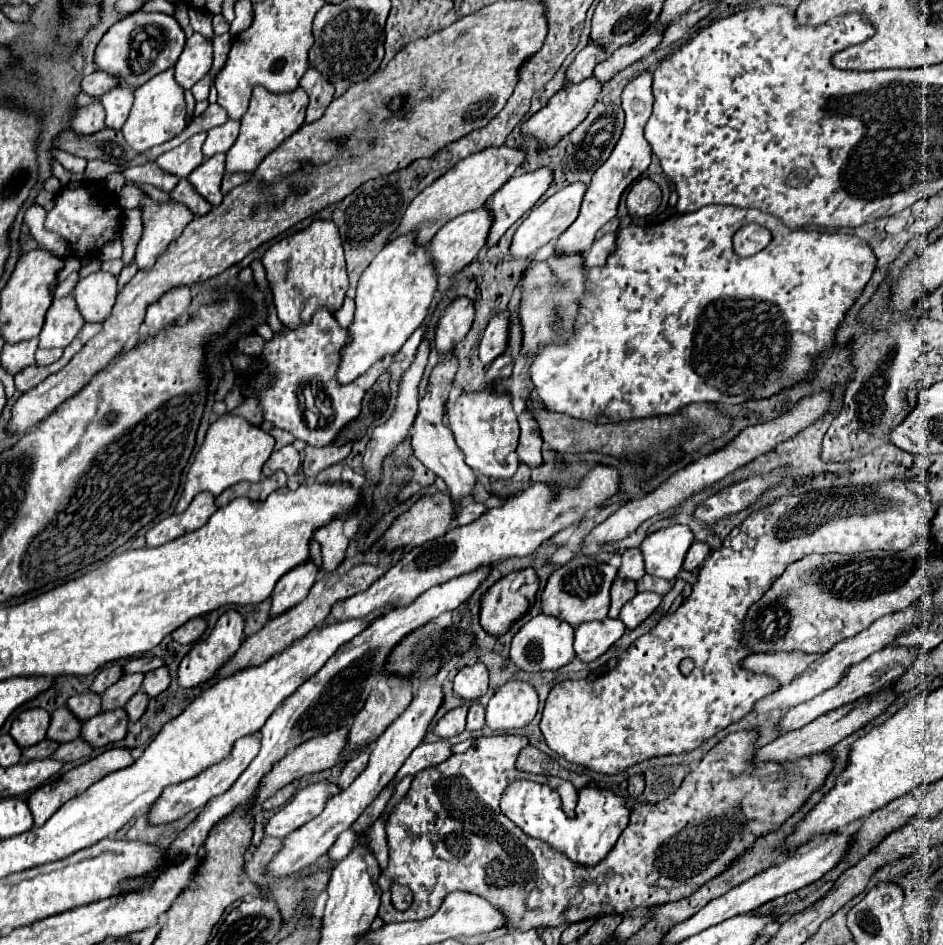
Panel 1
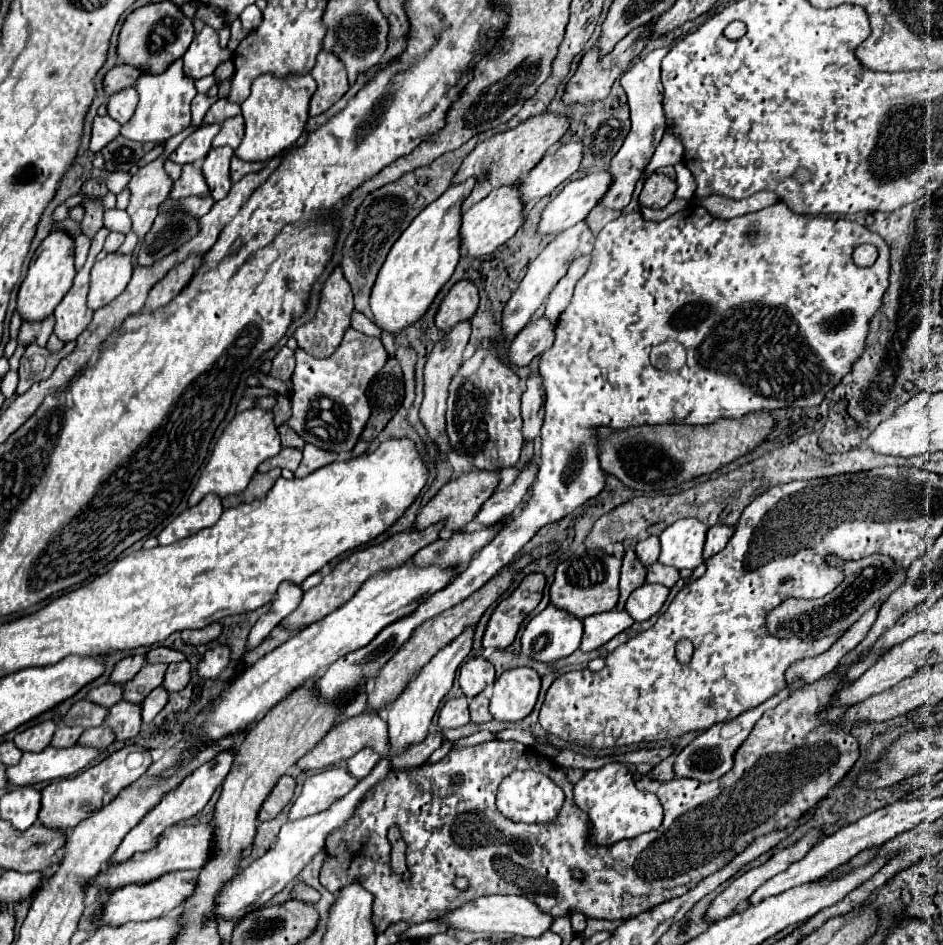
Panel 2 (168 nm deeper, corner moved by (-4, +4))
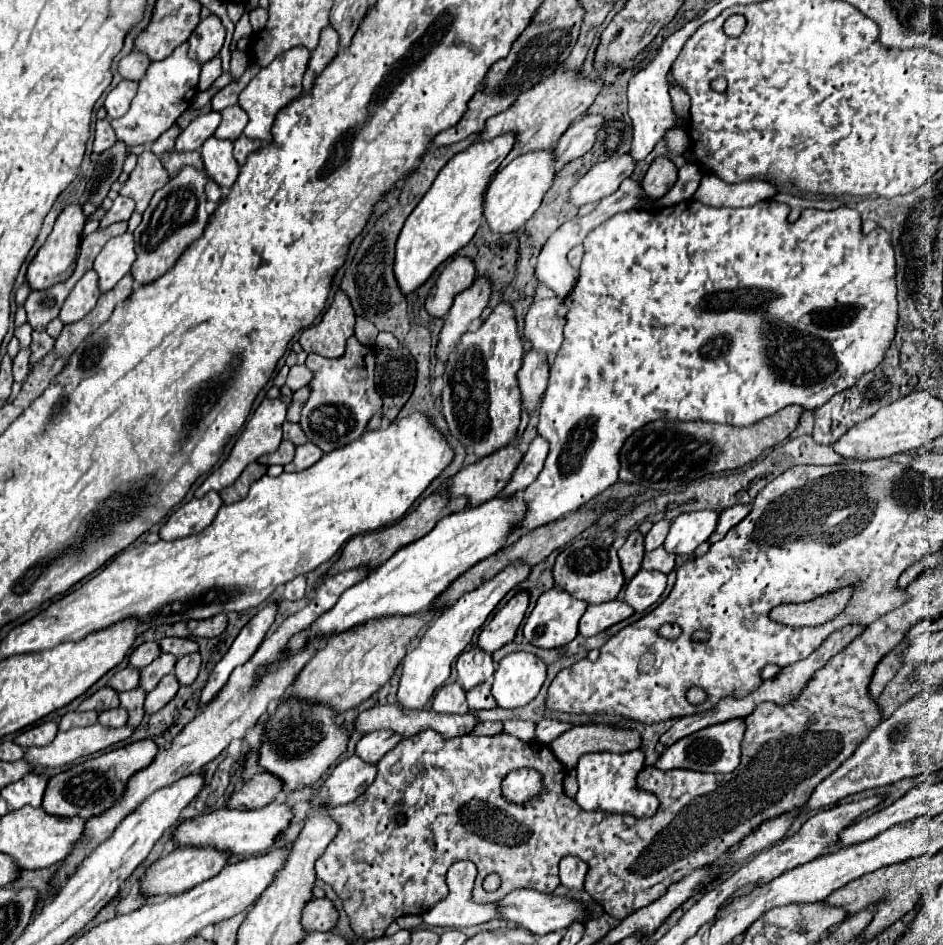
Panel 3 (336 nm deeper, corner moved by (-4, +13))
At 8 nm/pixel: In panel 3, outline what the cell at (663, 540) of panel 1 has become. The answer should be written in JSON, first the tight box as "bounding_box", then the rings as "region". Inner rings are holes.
{"bounding_box":[664,511,718,555],"region":[[[692,511],[682,513],[672,521],[670,533],[664,541],[664,549],[668,553],[684,553],[690,555],[698,545],[708,541],[718,523],[718,511]]]}

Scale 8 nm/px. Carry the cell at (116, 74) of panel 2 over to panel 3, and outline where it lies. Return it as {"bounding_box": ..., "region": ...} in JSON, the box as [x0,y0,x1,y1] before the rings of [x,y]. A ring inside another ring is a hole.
{"bounding_box":[118,51,150,81],"region":[[[132,51],[128,57],[124,57],[118,65],[118,71],[124,79],[132,79],[132,81],[140,81],[150,65],[150,57],[146,57],[146,53],[140,51]]]}

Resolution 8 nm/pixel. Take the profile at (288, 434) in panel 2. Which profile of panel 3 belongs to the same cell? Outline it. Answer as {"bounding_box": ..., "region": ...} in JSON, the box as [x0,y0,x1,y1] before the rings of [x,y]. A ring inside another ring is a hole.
{"bounding_box":[284,421,306,445],"region":[[[290,421],[284,423],[284,439],[292,441],[294,445],[304,445],[306,443],[306,435],[302,433],[300,425],[298,423],[290,423]]]}

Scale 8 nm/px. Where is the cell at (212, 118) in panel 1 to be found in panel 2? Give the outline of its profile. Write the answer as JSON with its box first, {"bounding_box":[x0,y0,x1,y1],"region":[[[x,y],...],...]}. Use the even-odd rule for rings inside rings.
{"bounding_box":[202,100,240,124],"region":[[[216,100],[214,104],[212,104],[212,108],[206,112],[206,116],[204,116],[204,120],[202,120],[202,124],[214,124],[214,122],[224,122],[226,118],[230,118],[230,116],[236,116],[236,114],[240,114],[240,106],[238,104],[234,104],[234,102],[230,102],[230,100]]]}

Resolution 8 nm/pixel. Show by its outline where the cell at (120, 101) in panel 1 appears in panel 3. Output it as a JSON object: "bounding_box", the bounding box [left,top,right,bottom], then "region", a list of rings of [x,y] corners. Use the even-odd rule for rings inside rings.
{"bounding_box":[104,81,138,119],"region":[[[120,81],[110,93],[108,93],[108,97],[106,97],[106,101],[104,101],[104,107],[106,107],[106,111],[108,111],[108,117],[110,119],[118,119],[118,117],[122,117],[126,111],[128,111],[128,107],[130,107],[130,103],[132,103],[132,99],[134,99],[134,95],[136,95],[136,91],[138,91],[138,83],[136,81]]]}

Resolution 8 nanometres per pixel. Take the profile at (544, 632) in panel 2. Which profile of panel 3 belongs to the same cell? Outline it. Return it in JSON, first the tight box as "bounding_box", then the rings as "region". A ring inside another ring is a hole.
{"bounding_box":[524,587,588,649],"region":[[[558,587],[544,591],[538,597],[534,611],[526,619],[526,625],[524,625],[526,641],[532,643],[534,647],[542,647],[542,649],[554,649],[554,647],[562,647],[562,645],[570,643],[578,635],[578,621],[584,615],[586,607],[588,607],[586,601],[578,601],[570,593],[566,593]]]}

